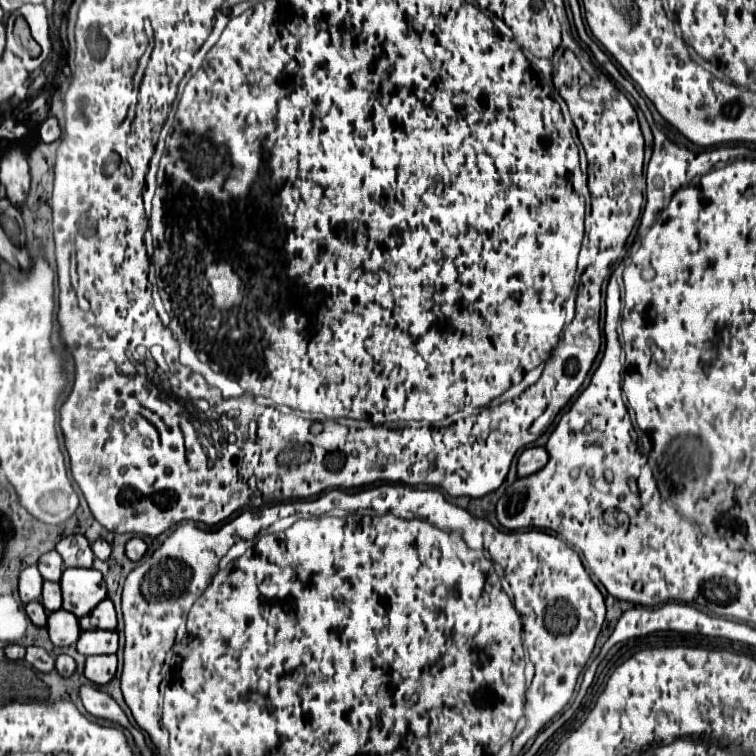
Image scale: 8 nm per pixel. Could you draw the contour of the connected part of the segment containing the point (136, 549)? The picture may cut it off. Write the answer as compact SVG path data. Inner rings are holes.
M132 537L128 543L126 543L126 557L132 559L132 561L140 561L146 553L146 543L140 539L140 537Z

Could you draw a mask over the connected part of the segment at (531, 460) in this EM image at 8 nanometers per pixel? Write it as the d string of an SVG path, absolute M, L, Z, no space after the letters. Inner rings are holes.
M530 447L524 449L522 455L518 457L518 477L528 477L536 471L540 471L548 461L548 453L544 447Z

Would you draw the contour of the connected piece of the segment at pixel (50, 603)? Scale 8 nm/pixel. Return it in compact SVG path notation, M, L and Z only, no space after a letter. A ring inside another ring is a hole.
M44 581L42 583L42 599L40 603L44 605L46 611L58 611L60 605L62 605L62 593L58 589L58 583L52 583L52 581Z

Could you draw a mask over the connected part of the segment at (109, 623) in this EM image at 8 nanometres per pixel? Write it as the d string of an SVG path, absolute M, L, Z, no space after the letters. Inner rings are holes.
M104 599L100 601L92 611L90 615L78 619L80 621L80 629L88 631L88 629L108 629L108 631L114 631L116 629L116 611L114 611L114 605L110 599Z

